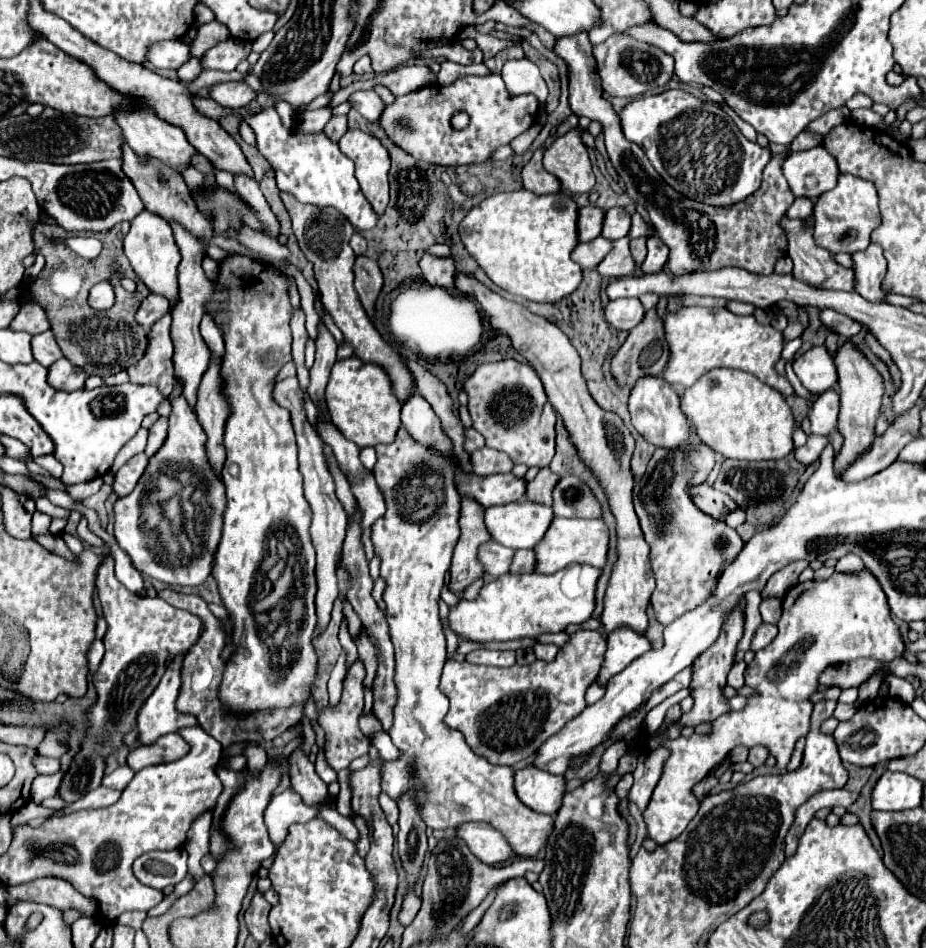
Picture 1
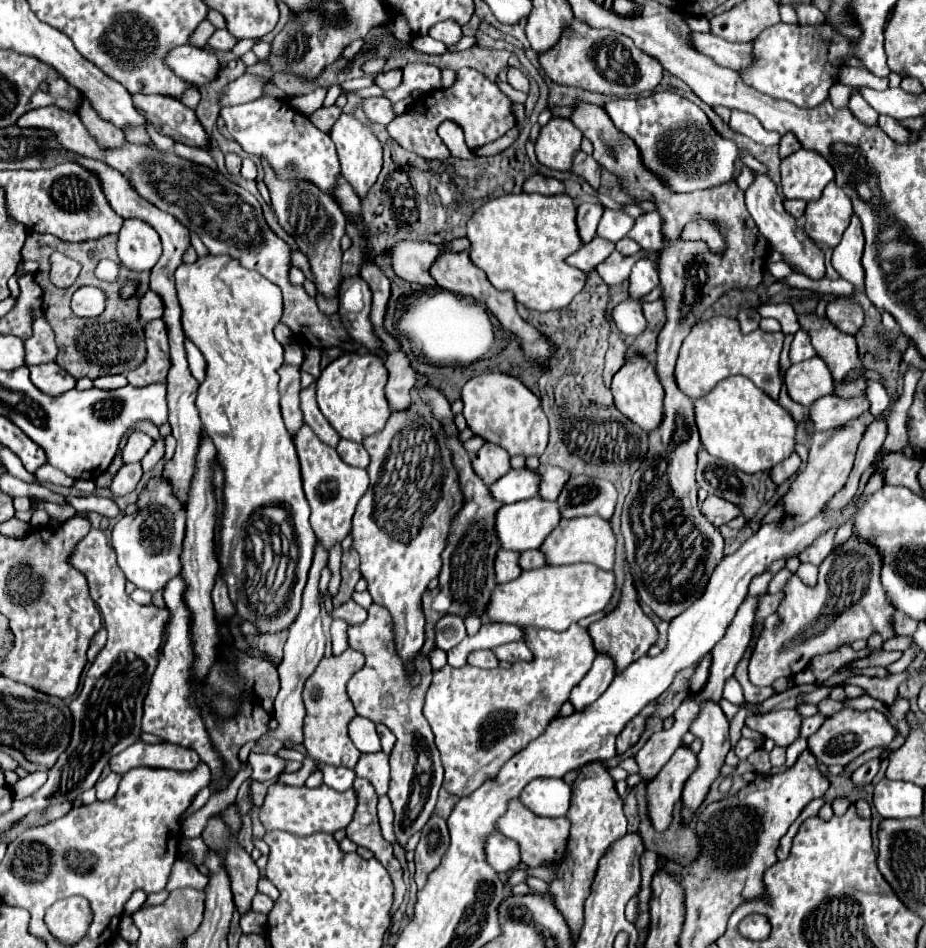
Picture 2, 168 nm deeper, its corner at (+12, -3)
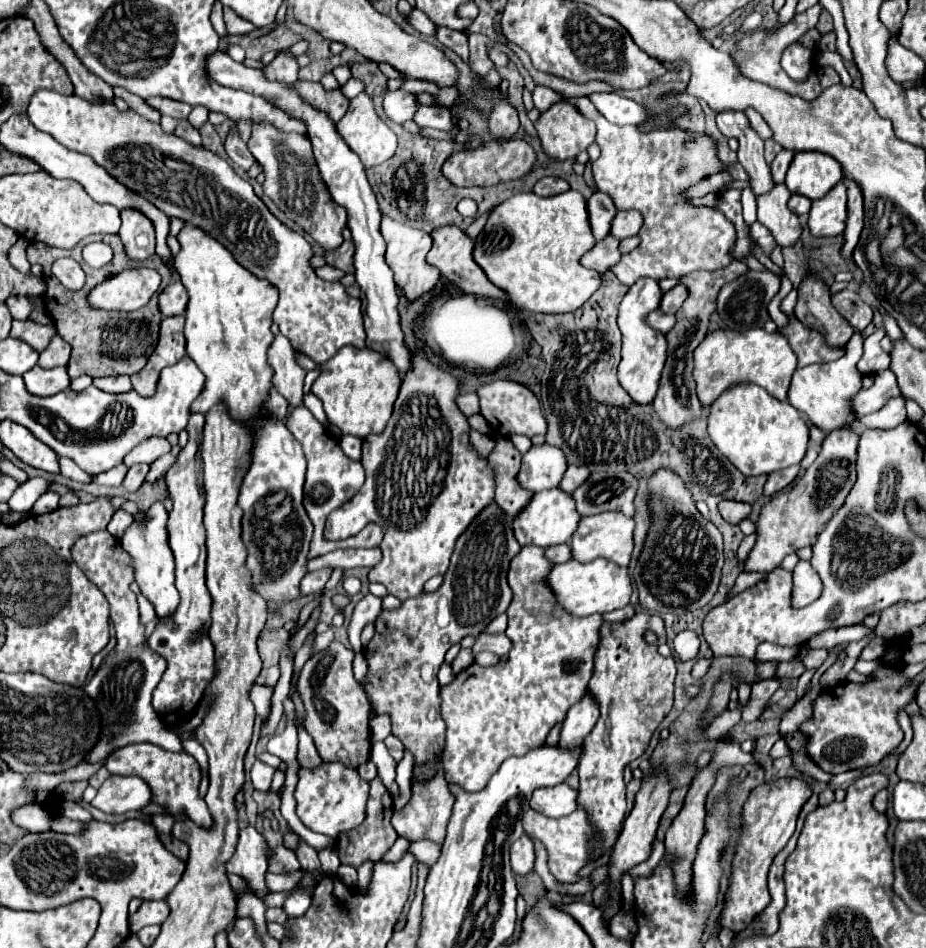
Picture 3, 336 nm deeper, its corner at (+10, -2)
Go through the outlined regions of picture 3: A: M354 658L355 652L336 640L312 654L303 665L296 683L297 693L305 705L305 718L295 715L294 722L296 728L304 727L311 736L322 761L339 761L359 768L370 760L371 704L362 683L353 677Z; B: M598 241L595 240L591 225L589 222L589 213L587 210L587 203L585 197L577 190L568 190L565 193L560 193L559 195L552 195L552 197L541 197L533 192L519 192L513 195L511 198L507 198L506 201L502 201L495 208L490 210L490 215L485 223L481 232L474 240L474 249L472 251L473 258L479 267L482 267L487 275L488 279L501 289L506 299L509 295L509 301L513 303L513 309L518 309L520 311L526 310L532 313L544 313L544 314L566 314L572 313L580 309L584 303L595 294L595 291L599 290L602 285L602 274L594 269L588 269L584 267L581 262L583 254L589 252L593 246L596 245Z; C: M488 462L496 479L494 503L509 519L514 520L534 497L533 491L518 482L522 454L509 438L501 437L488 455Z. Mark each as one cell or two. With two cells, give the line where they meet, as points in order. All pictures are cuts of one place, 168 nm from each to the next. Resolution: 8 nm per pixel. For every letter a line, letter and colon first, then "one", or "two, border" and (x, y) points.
A: one
B: one
C: one

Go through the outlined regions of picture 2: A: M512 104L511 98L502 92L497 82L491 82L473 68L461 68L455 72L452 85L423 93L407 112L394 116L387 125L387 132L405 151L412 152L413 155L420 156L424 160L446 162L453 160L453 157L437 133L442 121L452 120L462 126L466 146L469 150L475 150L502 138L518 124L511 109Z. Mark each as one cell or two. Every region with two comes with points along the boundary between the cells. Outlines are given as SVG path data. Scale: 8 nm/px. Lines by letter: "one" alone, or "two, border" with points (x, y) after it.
A: one

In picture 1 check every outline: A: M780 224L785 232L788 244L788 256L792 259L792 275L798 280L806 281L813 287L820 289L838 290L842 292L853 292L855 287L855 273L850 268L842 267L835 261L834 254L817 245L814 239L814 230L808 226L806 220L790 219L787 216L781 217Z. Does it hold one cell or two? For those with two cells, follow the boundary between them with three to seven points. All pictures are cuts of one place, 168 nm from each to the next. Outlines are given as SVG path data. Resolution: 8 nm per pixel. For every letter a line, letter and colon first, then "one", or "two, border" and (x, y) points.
A: one

